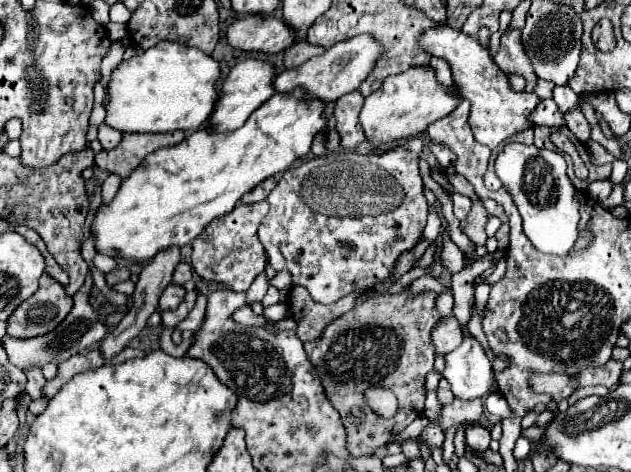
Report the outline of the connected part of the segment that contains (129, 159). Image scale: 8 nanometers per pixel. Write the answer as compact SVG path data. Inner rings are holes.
M184 131L174 133L130 133L124 135L120 145L112 151L100 151L94 157L94 163L110 173L120 173L122 177L128 177L146 155L150 155L156 149L176 145L184 139Z

